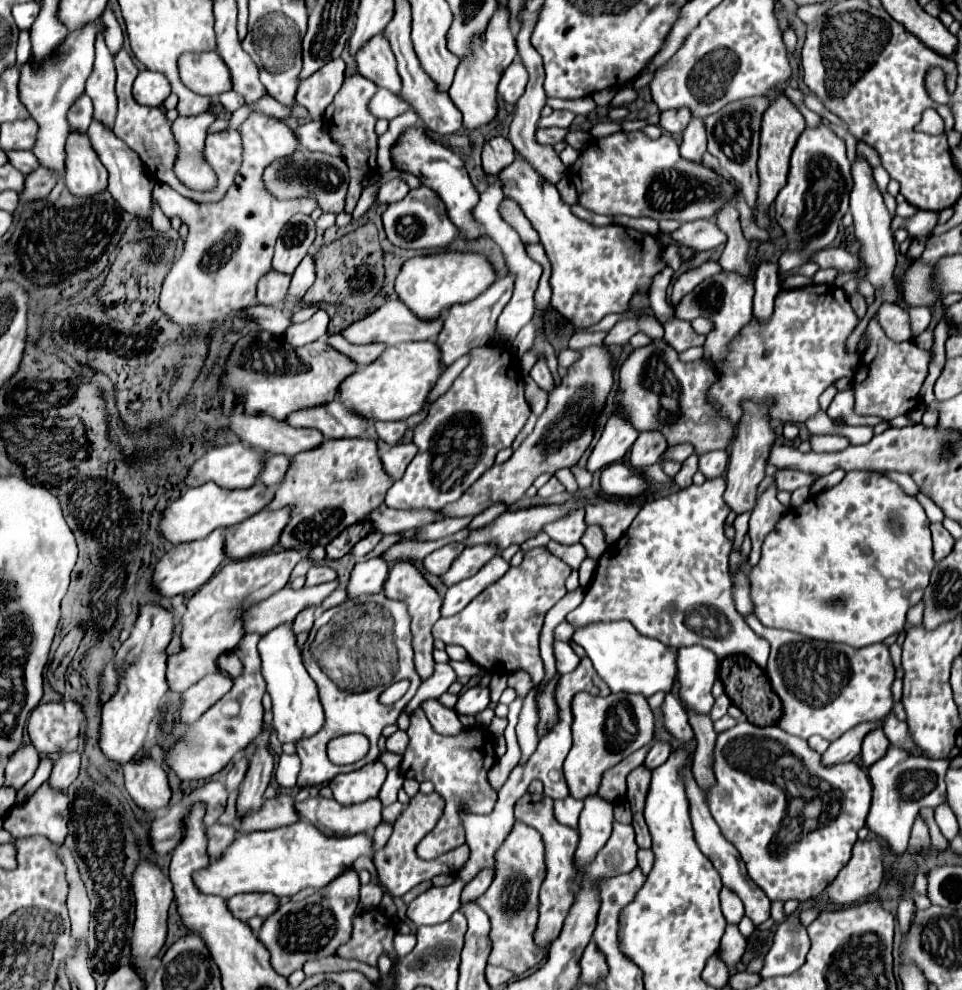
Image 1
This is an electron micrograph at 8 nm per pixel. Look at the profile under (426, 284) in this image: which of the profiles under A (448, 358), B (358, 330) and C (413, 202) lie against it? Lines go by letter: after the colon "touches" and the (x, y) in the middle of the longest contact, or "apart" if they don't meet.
A: touches (470, 300)
B: touches (413, 313)
C: touches (431, 251)

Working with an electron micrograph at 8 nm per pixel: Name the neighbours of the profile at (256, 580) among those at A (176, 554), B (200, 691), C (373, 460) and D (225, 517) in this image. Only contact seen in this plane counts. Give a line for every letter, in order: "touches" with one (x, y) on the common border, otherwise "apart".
A: touches (208, 579)
B: touches (198, 681)
C: touches (290, 549)
D: apart

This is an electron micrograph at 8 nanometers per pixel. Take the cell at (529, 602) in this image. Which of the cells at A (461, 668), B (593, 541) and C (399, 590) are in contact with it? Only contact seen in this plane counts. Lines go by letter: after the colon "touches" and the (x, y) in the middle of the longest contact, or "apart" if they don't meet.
A: touches (476, 663)
B: apart
C: touches (432, 627)

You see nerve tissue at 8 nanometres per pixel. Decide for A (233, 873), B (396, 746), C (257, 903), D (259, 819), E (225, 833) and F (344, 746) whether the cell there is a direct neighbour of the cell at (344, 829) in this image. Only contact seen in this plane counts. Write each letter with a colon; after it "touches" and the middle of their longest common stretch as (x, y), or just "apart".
A: touches (333, 835)
B: apart
C: apart
D: touches (295, 811)
E: apart
F: apart

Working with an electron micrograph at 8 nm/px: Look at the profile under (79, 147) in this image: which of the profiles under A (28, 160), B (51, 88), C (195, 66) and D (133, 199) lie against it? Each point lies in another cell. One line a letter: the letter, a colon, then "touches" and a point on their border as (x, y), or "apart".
A: apart
B: touches (65, 152)
C: apart
D: touches (99, 159)

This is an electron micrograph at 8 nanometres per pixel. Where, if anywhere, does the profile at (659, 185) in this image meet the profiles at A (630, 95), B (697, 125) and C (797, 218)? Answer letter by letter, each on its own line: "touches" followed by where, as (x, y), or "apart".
A: apart
B: touches (686, 158)
C: apart

